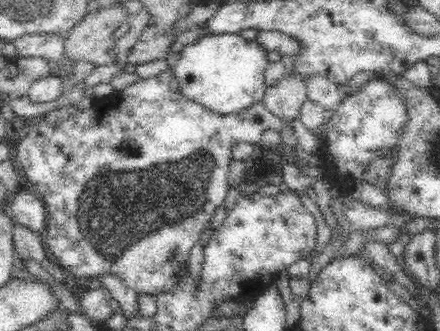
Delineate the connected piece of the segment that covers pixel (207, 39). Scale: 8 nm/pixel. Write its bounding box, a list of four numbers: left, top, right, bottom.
[172,34,269,115]

